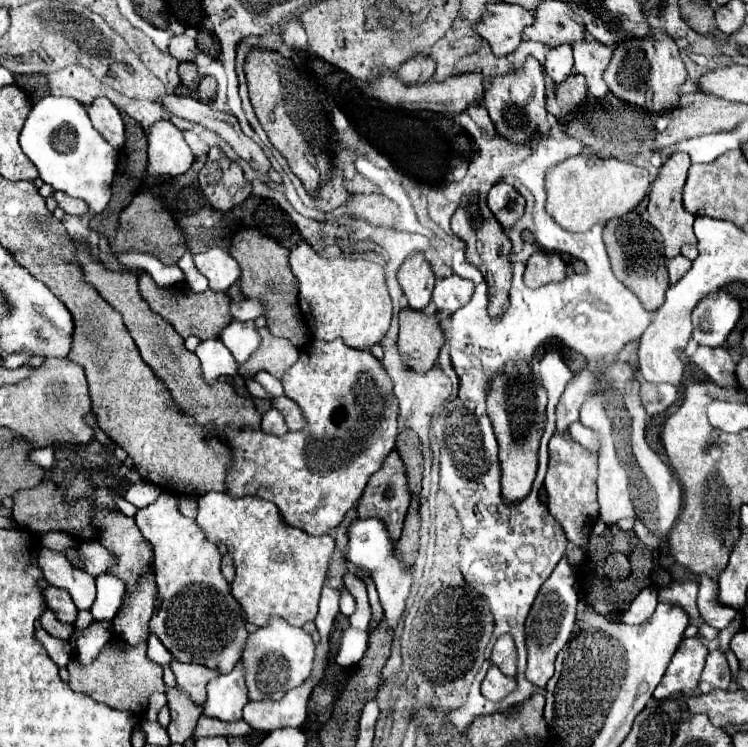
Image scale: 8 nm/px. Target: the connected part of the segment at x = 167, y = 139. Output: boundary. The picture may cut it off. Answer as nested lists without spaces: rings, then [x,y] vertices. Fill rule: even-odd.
[[[158,120],[148,130],[148,176],[178,176],[194,162],[182,132],[168,120]]]

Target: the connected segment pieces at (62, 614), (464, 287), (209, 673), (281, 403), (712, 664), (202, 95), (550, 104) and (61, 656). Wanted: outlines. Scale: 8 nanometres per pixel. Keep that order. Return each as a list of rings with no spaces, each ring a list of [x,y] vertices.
[[[48,586],[44,588],[44,600],[48,604],[50,610],[54,610],[56,618],[60,622],[66,622],[66,624],[74,624],[76,622],[76,614],[78,614],[78,608],[74,606],[70,594],[62,588],[54,588],[54,586]]]
[[[450,274],[446,278],[436,280],[432,300],[436,302],[438,310],[448,310],[452,314],[452,312],[456,312],[456,308],[464,306],[472,298],[472,292],[474,292],[472,280]]]
[[[172,660],[172,672],[176,676],[176,686],[186,692],[196,706],[206,702],[206,684],[220,676],[218,670],[200,664],[184,664],[178,660]]]
[[[280,396],[280,398],[274,398],[272,404],[274,404],[276,410],[280,410],[280,412],[284,414],[286,424],[288,424],[290,430],[300,430],[300,428],[304,428],[306,420],[304,420],[304,416],[302,416],[302,410],[300,410],[290,398]]]
[[[714,650],[706,658],[706,666],[698,684],[698,690],[702,694],[708,694],[710,690],[716,688],[728,688],[732,676],[730,676],[730,666],[726,662],[726,656],[722,650]]]
[[[204,76],[198,84],[198,98],[206,104],[210,104],[214,98],[216,98],[216,92],[218,92],[218,86],[216,86],[216,80],[212,76]]]
[[[572,74],[568,80],[556,84],[548,80],[546,84],[546,108],[556,118],[564,120],[568,112],[574,112],[586,98],[586,80],[582,74]]]
[[[38,628],[34,632],[34,638],[38,640],[38,644],[48,652],[48,656],[60,666],[60,668],[66,668],[66,664],[70,662],[72,658],[72,648],[70,648],[70,642],[68,640],[62,640],[62,638],[54,638],[50,636],[46,630]]]

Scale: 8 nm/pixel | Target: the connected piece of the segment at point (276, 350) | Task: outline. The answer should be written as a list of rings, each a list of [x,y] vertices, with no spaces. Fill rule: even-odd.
[[[260,328],[262,344],[260,348],[238,368],[240,376],[254,376],[258,370],[266,370],[276,378],[282,378],[284,372],[298,360],[298,350],[292,342],[276,338],[268,328]]]

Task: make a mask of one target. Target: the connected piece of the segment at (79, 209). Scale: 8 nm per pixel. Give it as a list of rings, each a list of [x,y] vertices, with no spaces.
[[[56,192],[54,200],[58,202],[58,206],[66,212],[66,214],[78,214],[84,216],[88,212],[88,204],[84,204],[84,200],[80,198],[72,198],[66,192]]]

